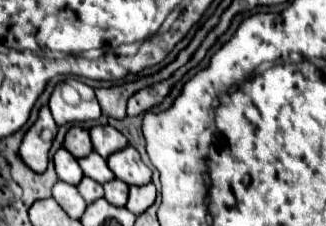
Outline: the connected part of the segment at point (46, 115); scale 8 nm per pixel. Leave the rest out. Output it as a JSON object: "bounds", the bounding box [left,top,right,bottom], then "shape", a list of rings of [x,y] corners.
{"bounds":[21,107,57,173],"shape":[[[49,107],[39,109],[39,119],[35,125],[25,133],[21,143],[21,159],[27,163],[29,169],[35,173],[43,173],[49,163],[49,149],[53,143],[53,137],[57,135],[57,125],[51,117]]]}

